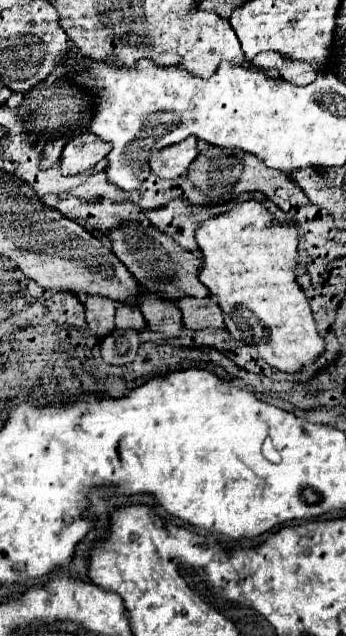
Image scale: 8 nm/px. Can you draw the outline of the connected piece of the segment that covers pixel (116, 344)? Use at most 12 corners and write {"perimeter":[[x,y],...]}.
{"perimeter":[[115,329],[101,341],[109,365],[127,365],[139,349],[135,331]]}

